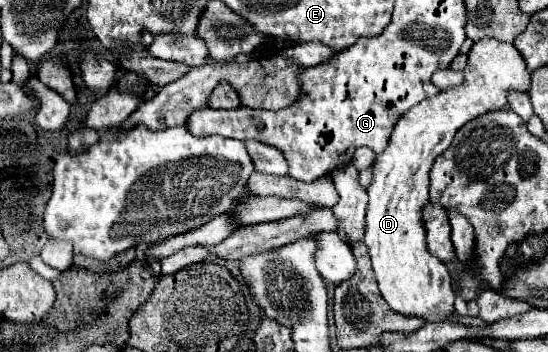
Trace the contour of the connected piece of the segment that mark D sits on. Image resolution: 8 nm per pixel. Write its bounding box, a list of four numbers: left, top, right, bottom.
[363,39,531,323]

